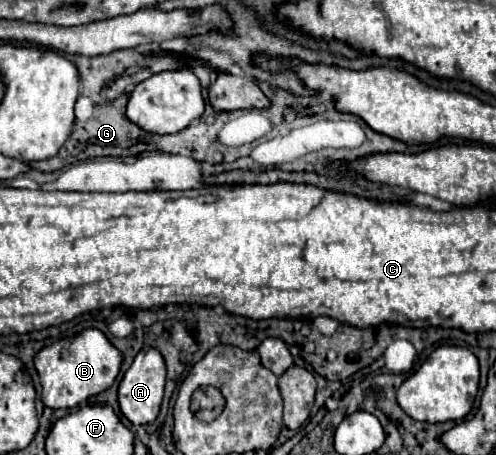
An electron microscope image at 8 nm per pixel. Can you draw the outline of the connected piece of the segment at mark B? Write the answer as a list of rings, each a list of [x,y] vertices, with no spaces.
[[[98,329],[82,331],[80,337],[76,337],[68,349],[62,347],[62,341],[44,347],[34,357],[34,365],[42,383],[42,403],[50,409],[66,409],[86,401],[92,395],[106,391],[120,373],[120,363],[120,351]]]

